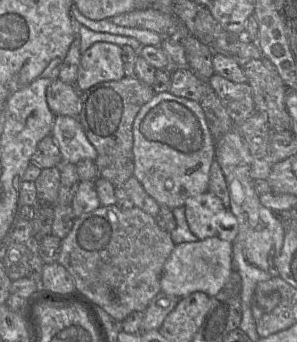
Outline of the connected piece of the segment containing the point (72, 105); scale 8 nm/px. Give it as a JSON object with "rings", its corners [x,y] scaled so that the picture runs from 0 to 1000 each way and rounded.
{"rings":[[[185,231],[158,257],[155,292],[185,339],[259,342],[269,325],[269,269],[253,249]]]}

